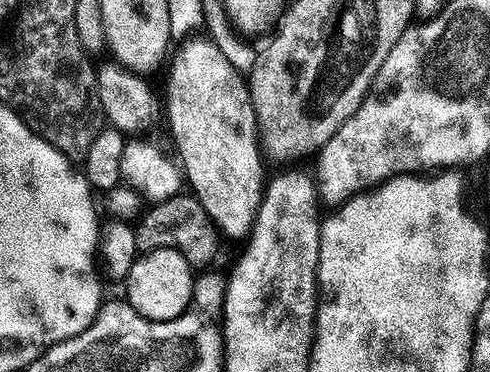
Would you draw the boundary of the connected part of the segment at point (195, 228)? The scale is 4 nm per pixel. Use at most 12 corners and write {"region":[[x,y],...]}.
{"region":[[189,192],[152,203],[135,226],[138,251],[171,248],[194,268],[219,232]]}

